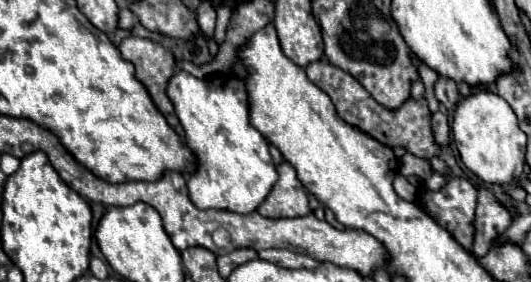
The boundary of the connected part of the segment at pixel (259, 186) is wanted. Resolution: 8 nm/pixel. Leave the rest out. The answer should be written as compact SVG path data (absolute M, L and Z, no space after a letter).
M177 71L167 83L167 97L183 125L185 145L195 155L195 169L187 173L189 199L195 207L255 211L275 185L277 171L265 137L249 123L245 83L229 75L197 79L187 71Z

